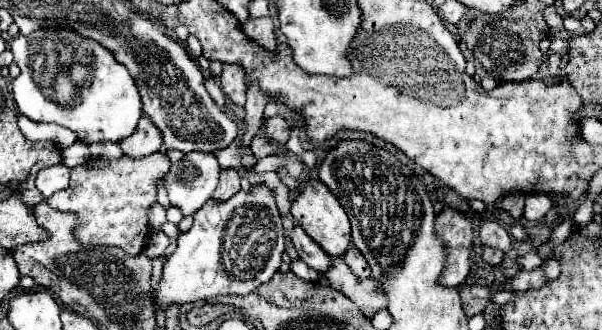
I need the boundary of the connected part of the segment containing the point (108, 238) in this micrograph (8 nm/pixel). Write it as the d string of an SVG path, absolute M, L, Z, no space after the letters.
M162 153L150 157L132 159L88 159L70 171L70 187L54 193L48 205L58 211L76 211L80 215L80 225L76 227L76 237L84 243L96 245L116 245L126 253L140 253L148 237L148 209L156 203L154 181L170 171L170 159Z

